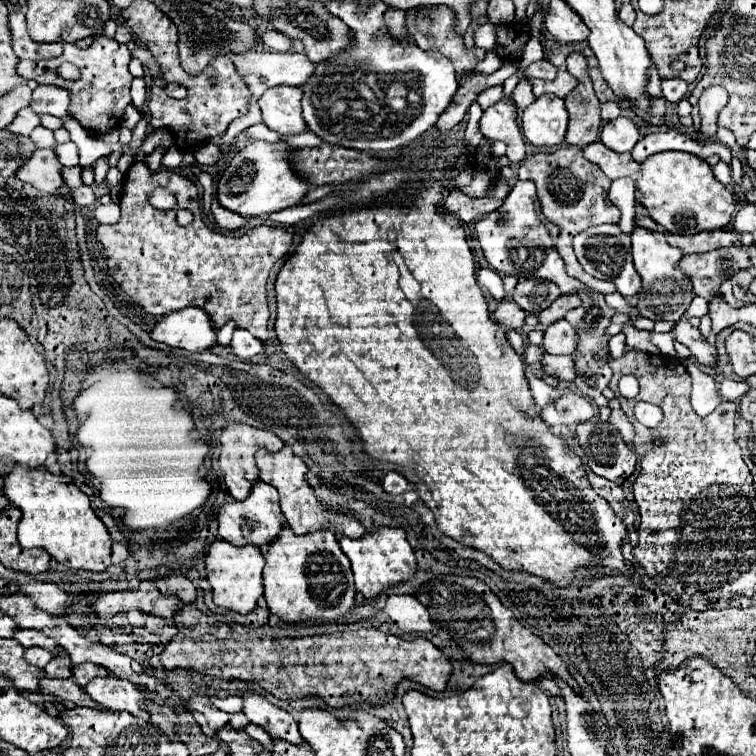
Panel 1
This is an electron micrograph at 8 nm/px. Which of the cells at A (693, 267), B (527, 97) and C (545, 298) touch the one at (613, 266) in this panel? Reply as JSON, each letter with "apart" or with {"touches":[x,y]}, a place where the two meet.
{"A":"apart","B":"apart","C":"apart"}

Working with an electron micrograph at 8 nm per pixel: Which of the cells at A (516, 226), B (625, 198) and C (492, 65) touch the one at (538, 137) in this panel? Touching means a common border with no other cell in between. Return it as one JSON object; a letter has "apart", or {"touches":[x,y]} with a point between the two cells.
{"A":"apart","B":"apart","C":"apart"}

